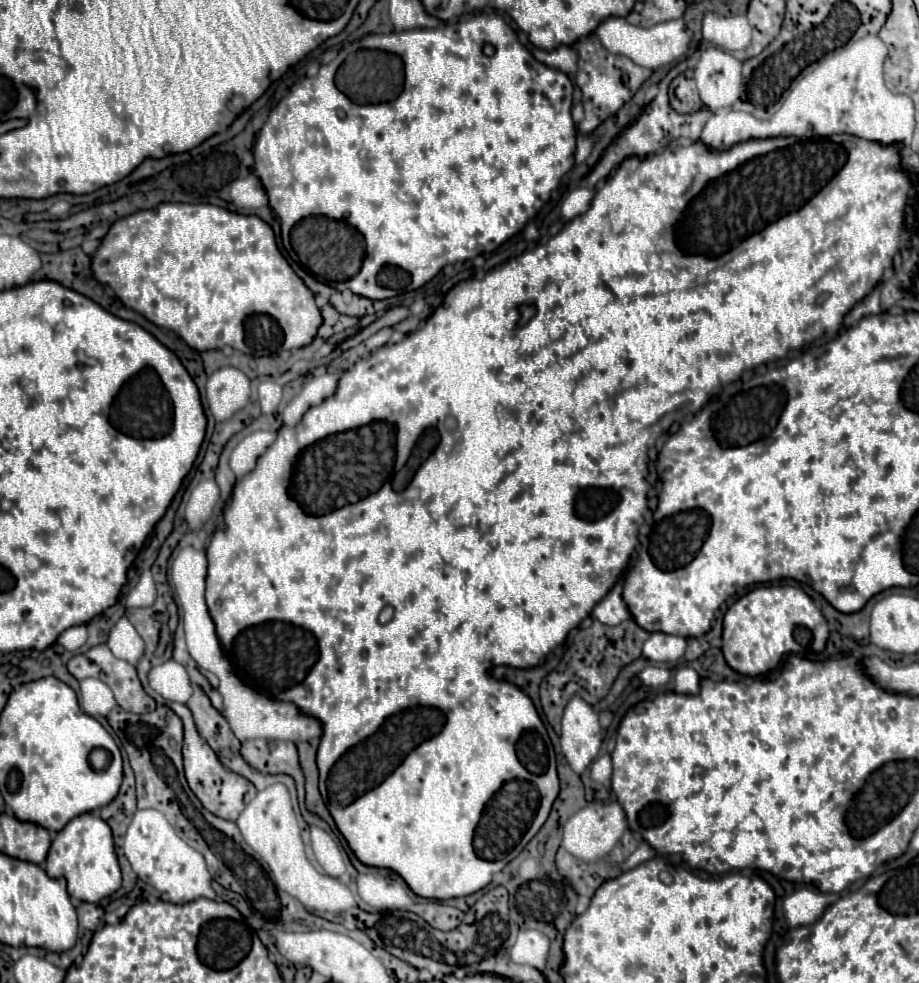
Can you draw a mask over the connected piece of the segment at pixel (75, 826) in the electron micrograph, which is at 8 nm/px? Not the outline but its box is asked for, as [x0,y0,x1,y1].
[44,813,120,903]

